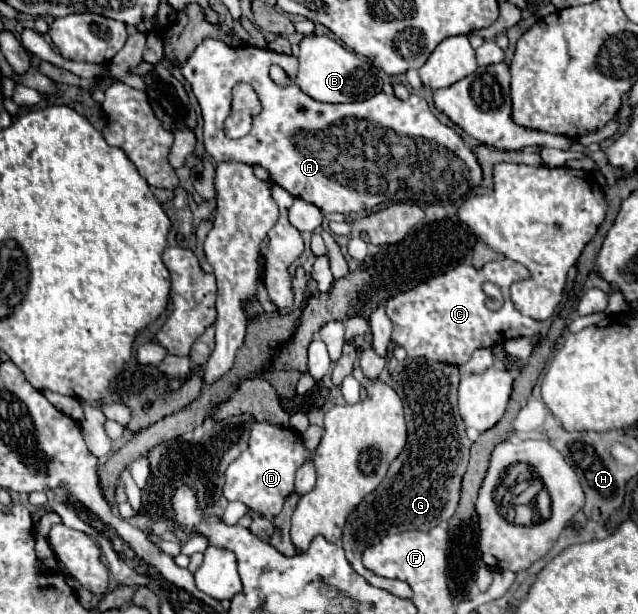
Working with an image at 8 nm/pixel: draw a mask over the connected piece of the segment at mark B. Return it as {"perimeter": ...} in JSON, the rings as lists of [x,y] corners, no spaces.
{"perimeter":[[[305,35],[299,47],[299,75],[295,83],[313,99],[323,103],[351,103],[381,93],[383,79],[379,77],[377,67],[369,59],[345,49],[339,41],[325,35]]]}

